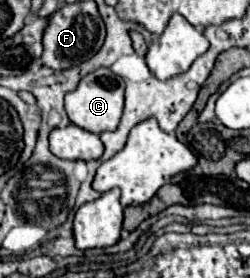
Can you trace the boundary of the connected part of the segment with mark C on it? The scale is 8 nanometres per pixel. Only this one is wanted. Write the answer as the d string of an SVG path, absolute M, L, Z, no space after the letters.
M98 68L86 74L74 92L66 94L66 114L72 124L92 134L114 132L120 124L124 108L124 80L118 78L110 68Z

